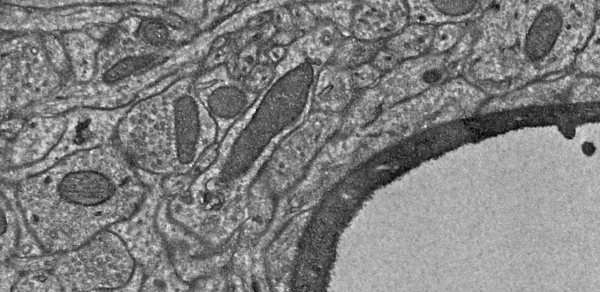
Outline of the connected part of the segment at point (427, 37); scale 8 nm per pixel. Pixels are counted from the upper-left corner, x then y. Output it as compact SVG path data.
M409 23L402 31L384 41L384 48L403 60L414 58L430 50L436 26Z

